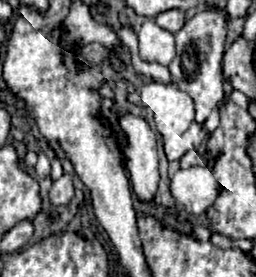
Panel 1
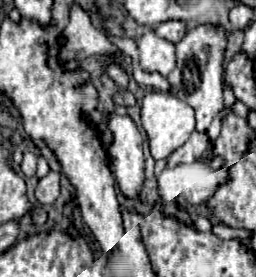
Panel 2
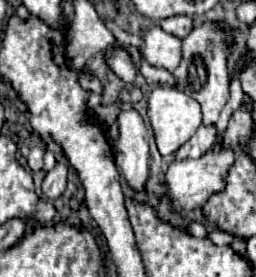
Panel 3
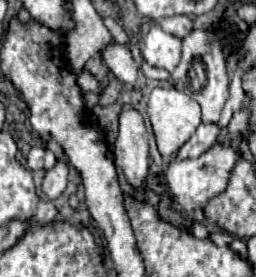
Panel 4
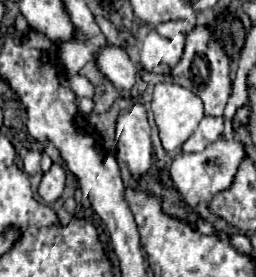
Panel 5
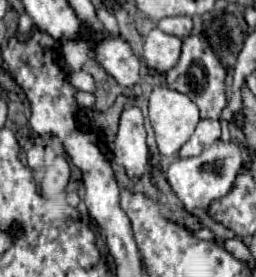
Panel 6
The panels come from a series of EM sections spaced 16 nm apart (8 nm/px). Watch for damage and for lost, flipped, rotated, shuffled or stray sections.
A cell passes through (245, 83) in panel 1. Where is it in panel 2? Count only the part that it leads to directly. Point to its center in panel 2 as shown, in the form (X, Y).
(240, 74)

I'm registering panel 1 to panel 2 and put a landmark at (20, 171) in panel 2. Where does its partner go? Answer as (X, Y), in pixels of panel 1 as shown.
(34, 172)

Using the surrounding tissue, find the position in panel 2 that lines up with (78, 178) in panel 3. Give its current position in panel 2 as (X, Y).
(71, 183)

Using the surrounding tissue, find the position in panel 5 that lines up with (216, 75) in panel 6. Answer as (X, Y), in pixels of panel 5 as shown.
(219, 70)

